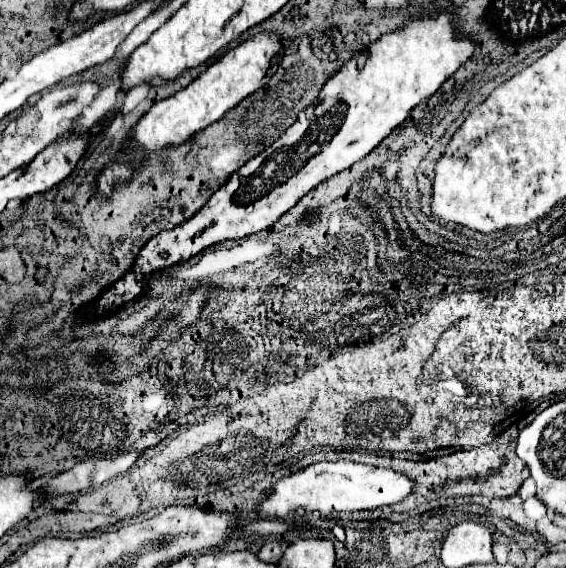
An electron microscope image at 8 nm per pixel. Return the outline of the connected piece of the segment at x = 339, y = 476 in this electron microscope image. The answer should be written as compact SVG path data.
M321 461L273 483L273 487L259 501L257 513L265 513L265 517L269 519L287 519L299 509L303 509L305 513L319 511L321 515L331 515L333 511L377 509L399 503L409 495L409 491L411 481L397 471L361 465L353 461Z

